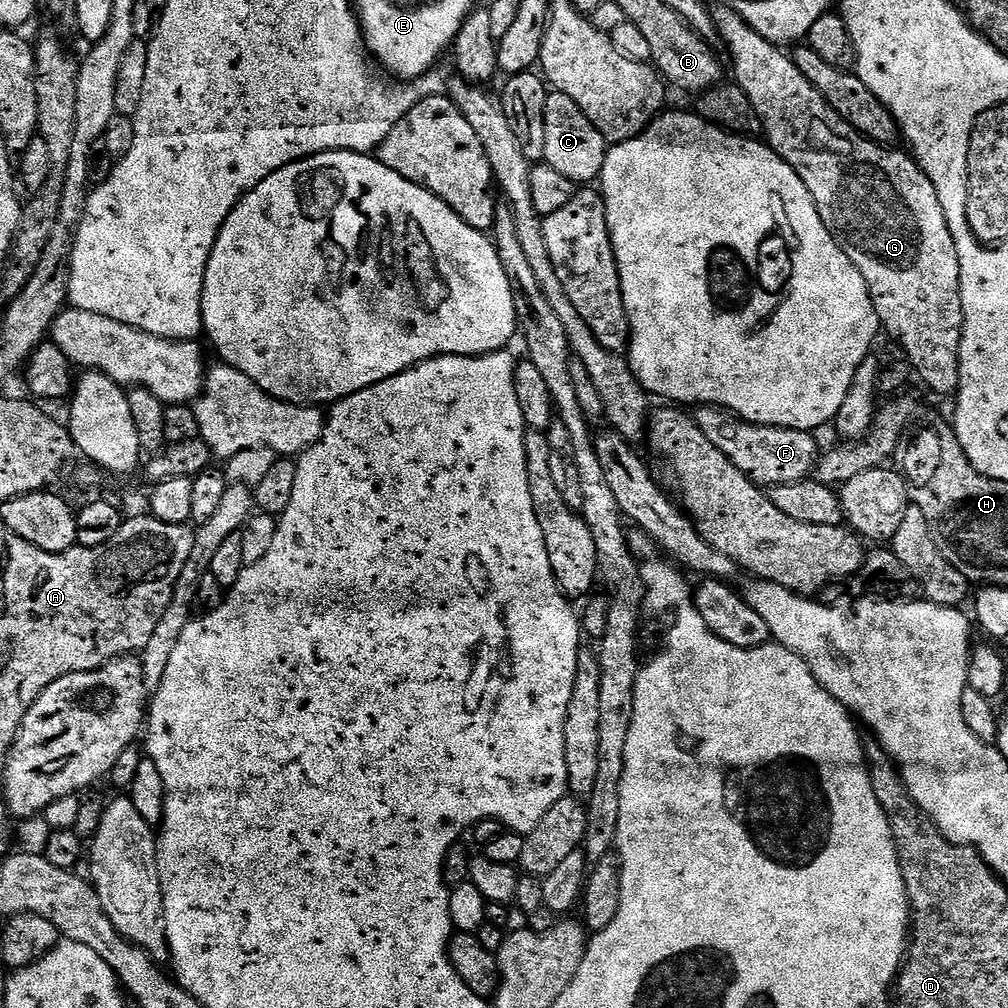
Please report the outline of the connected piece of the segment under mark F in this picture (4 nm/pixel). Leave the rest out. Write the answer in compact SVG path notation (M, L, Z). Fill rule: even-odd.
M716 405L699 407L695 411L694 419L706 438L709 438L738 470L742 470L755 484L761 486L809 479L813 475L816 461L822 455L822 448L816 445L812 432L749 424L748 421L741 421L735 413Z

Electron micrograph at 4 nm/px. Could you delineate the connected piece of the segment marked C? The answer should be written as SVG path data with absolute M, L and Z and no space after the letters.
M552 90L546 98L546 154L543 163L553 167L576 186L588 186L599 181L610 144L597 130L594 122L582 114L578 102L566 94Z

